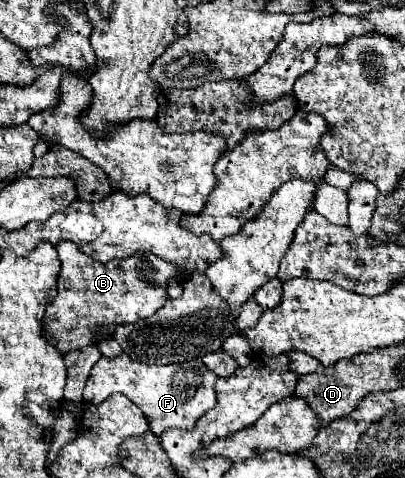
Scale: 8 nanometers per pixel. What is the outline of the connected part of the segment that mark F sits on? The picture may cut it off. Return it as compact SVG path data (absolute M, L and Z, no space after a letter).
M121 353L115 359L101 357L99 363L91 369L91 375L85 383L85 403L99 405L105 401L111 393L119 391L127 395L149 419L151 431L159 435L167 427L181 427L181 429L191 429L205 411L215 407L217 403L217 393L215 393L215 383L217 375L205 367L201 359L191 359L187 363L177 363L177 365L147 365L129 359L129 355Z

